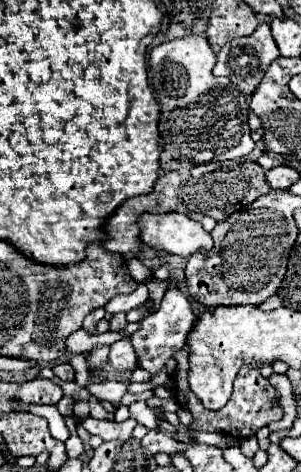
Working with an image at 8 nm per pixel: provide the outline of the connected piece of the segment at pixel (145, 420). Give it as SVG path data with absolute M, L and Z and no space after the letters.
M138 401L138 403L132 403L128 409L130 409L130 417L134 417L138 423L146 425L148 429L154 429L154 427L158 427L158 421L156 421L156 417L152 415L152 409L150 409L146 403Z

